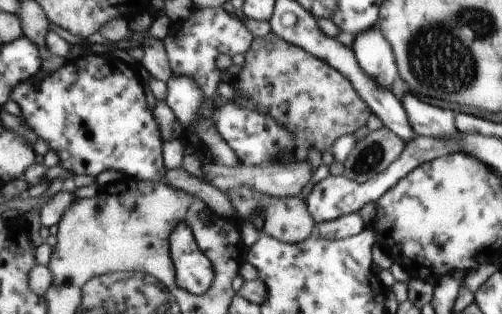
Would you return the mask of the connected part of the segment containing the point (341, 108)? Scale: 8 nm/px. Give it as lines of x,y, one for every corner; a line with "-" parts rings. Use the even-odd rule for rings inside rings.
271,31
264,37
253,38
250,49
243,57
242,65
233,70
230,85
236,91
236,96
232,101
244,109
270,116
281,128
291,132
294,140
304,141
306,148
316,149
321,154
330,152
336,140
343,135
353,134
358,127
365,125
371,115
370,108
360,99
354,85
341,72
331,68
324,60
286,43

